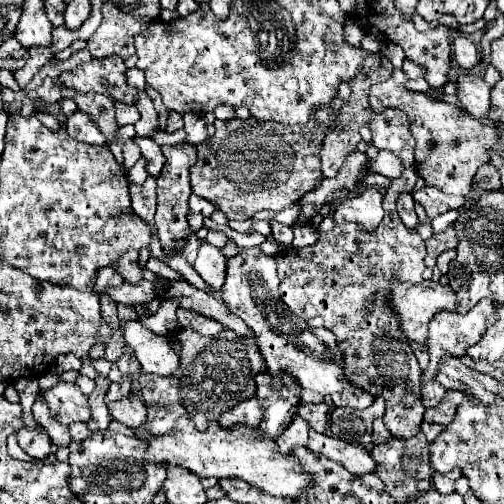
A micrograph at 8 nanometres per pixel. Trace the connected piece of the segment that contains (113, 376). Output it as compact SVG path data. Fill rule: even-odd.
M122 354L122 356L112 364L112 370L110 370L108 378L110 378L112 382L120 382L120 380L124 380L124 378L134 380L136 376L140 376L140 372L142 372L142 368L140 368L138 360L134 360L134 356L130 358L128 354Z

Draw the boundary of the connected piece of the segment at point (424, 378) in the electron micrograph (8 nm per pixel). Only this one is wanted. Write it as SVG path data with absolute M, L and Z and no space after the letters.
M482 300L478 302L470 312L456 314L456 312L440 312L430 320L430 336L428 336L428 348L430 348L430 360L427 368L421 376L422 388L435 378L442 356L464 356L464 348L476 344L486 332L486 324L494 320L494 300Z

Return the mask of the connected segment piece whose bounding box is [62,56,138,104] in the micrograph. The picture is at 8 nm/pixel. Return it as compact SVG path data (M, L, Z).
M118 56L92 58L88 64L74 68L72 72L62 72L62 82L76 92L100 92L112 100L134 104L138 90L128 86L124 80L126 66Z

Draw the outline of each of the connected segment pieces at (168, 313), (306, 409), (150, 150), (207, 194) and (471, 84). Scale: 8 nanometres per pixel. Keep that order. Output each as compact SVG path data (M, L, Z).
M162 302L158 312L146 318L140 318L140 322L150 328L156 334L172 334L178 330L178 320L176 320L176 304L170 302Z
M326 402L320 404L298 404L298 414L310 424L312 430L324 432L326 430L326 414L330 412L330 406Z
M136 136L134 138L136 146L140 148L142 152L142 158L146 158L146 170L150 172L150 176L158 178L160 176L160 170L164 166L164 154L162 154L162 148L152 140L152 138L142 138L142 136Z
M336 96L330 106L318 108L312 120L296 126L256 118L216 120L214 136L198 146L198 162L190 168L192 192L212 202L228 220L248 220L260 210L280 212L292 206L304 192L316 190L322 182L322 140L340 108L342 100Z
M464 74L456 80L456 98L474 118L486 116L486 110L490 108L490 90L492 86L474 74Z

